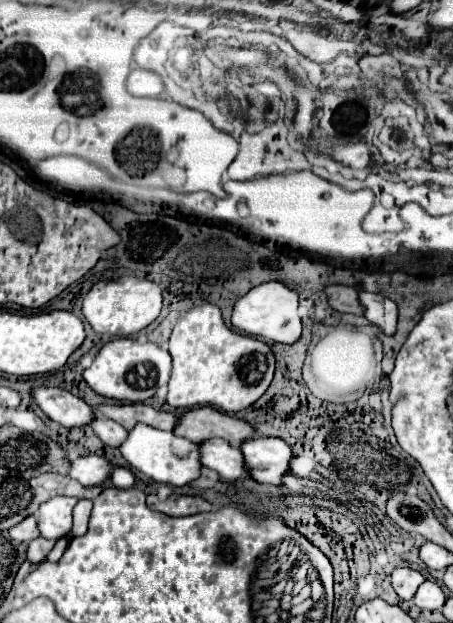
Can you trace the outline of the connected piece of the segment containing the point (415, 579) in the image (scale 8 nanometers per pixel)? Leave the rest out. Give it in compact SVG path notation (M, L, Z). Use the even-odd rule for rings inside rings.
M404 567L404 569L392 571L392 587L398 593L398 597L404 601L410 601L414 597L414 593L416 593L418 585L422 585L422 581L424 581L422 573L418 573L414 569Z

